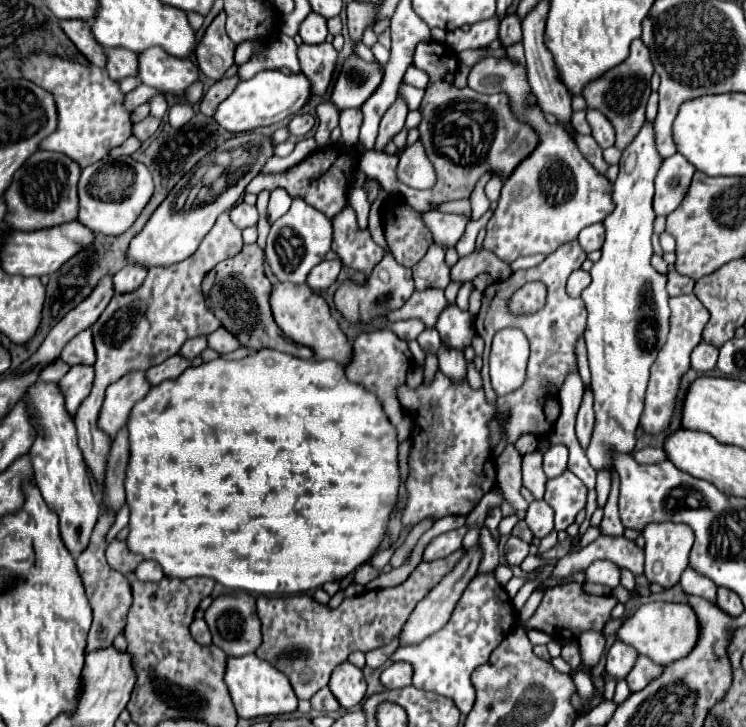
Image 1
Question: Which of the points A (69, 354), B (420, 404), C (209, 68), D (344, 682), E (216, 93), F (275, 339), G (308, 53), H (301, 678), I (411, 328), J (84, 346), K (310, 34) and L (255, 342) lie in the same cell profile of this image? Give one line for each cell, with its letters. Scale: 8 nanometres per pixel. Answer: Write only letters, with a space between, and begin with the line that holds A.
A J
B
C
D
E
F L
G
H
I
K

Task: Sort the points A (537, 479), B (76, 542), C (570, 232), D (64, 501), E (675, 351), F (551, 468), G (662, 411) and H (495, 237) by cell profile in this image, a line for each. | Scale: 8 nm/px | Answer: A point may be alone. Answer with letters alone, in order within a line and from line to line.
A
B D
C H
E G
F

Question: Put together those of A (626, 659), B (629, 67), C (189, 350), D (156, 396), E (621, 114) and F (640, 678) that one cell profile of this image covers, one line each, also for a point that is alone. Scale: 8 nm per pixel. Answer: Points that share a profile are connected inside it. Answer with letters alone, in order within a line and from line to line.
A
B E
C
D
F

